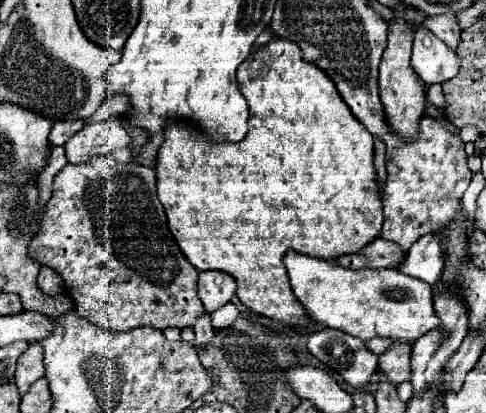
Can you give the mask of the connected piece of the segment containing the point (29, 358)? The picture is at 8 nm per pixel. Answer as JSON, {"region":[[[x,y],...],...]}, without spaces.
{"region":[[[32,342],[24,354],[20,354],[18,366],[16,366],[16,386],[20,390],[20,396],[28,392],[30,384],[44,376],[44,348],[38,342]]]}

